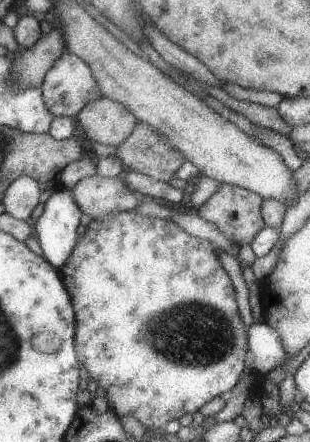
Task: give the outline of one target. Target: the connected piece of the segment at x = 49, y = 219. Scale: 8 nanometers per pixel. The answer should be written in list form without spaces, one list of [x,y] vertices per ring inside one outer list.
[[[64,186],[55,190],[45,203],[43,213],[35,222],[35,232],[42,254],[59,268],[77,244],[81,209],[73,198],[73,190]]]

